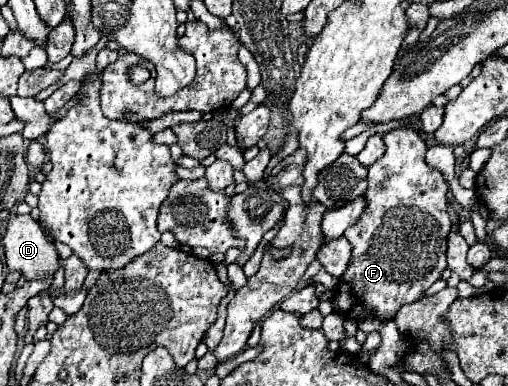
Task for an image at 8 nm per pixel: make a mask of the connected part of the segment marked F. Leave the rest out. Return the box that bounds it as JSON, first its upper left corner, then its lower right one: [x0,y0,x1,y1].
[332,126,452,322]

